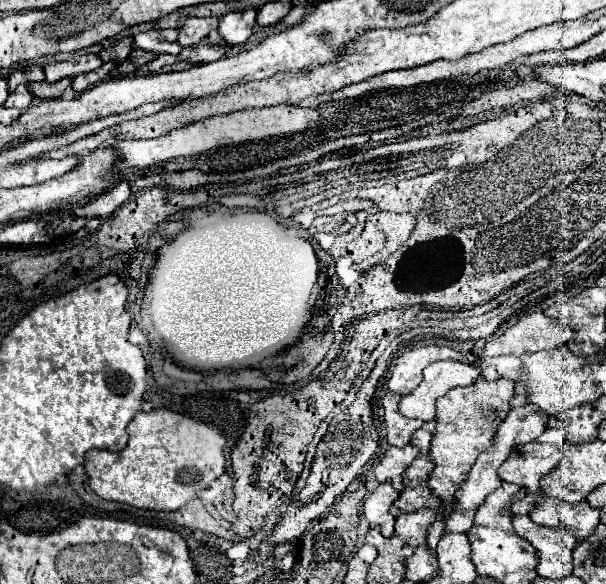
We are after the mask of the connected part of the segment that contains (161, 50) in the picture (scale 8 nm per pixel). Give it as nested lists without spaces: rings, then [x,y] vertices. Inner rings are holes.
[[[149,30],[135,34],[135,46],[155,54],[179,54],[177,30]]]

